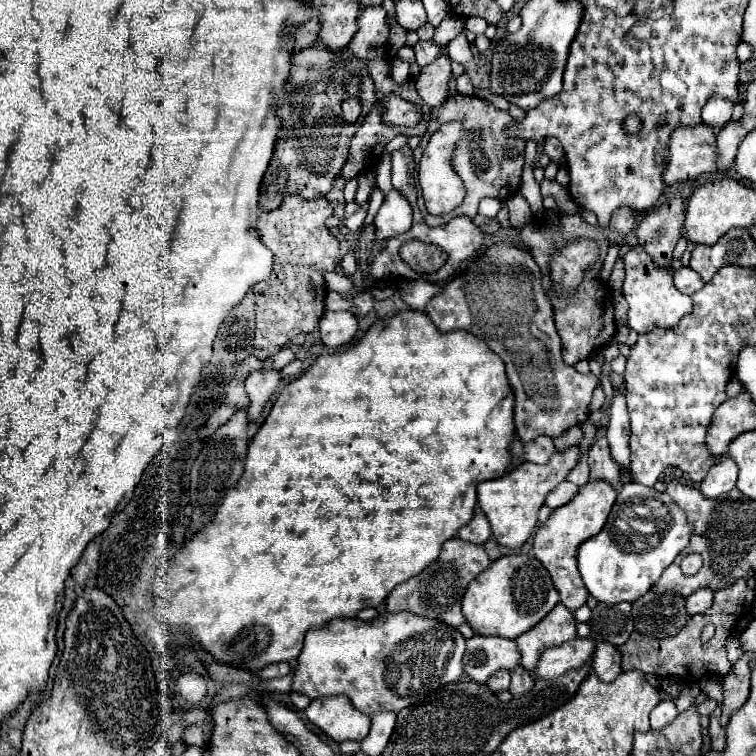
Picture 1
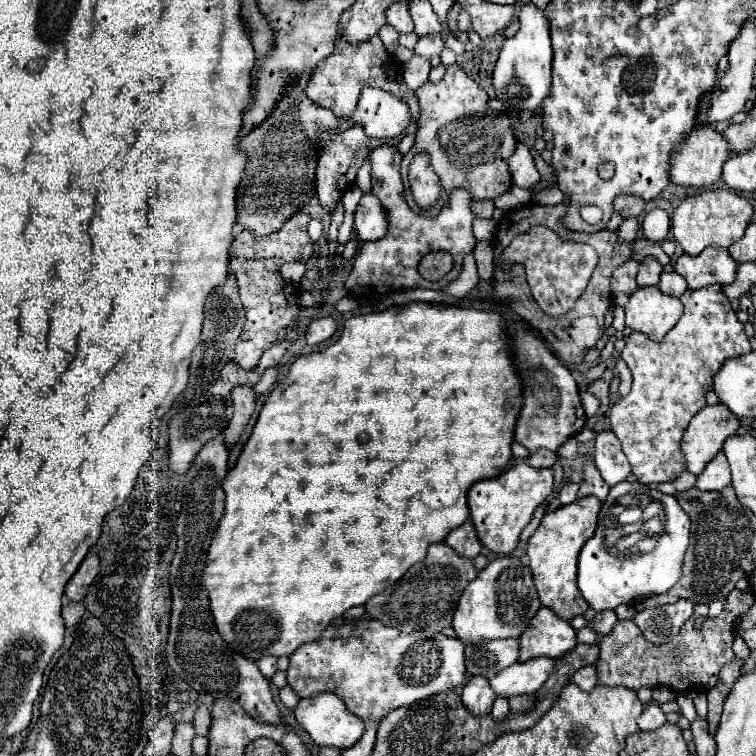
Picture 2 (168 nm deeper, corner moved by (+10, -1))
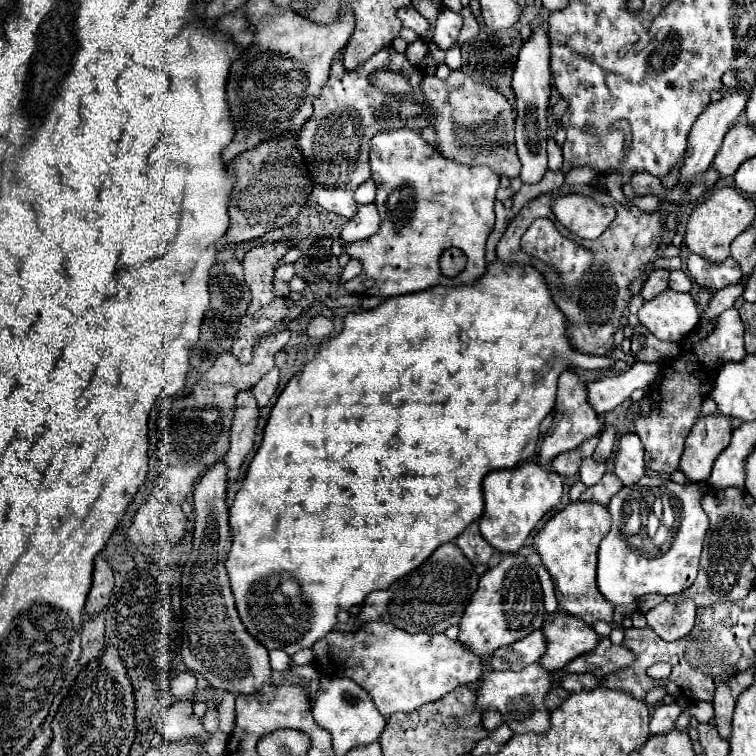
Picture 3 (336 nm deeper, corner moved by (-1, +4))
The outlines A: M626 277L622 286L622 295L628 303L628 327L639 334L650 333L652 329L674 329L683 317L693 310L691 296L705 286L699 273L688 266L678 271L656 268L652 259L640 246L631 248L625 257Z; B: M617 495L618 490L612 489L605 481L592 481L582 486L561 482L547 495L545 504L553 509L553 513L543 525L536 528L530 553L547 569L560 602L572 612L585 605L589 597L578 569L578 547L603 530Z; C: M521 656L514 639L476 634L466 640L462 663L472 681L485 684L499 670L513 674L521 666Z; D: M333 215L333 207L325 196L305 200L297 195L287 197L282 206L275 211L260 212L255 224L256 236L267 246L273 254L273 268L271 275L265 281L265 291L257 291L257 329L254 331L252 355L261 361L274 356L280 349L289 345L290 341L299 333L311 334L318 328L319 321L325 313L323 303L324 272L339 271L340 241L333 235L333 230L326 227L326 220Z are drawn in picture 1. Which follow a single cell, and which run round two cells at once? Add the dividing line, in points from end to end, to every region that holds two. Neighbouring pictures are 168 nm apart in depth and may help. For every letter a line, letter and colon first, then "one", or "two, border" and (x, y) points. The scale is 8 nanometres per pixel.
A: two, border (672, 270), (672, 283), (681, 292), (690, 296)
B: two, border (580, 486), (568, 502), (553, 510)
C: one
D: one

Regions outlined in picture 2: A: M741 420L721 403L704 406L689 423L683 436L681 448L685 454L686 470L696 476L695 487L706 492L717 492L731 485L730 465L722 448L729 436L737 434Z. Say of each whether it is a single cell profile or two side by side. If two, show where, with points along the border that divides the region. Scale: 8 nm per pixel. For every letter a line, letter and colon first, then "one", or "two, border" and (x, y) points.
A: two, border (721, 451), (708, 463), (697, 476)

